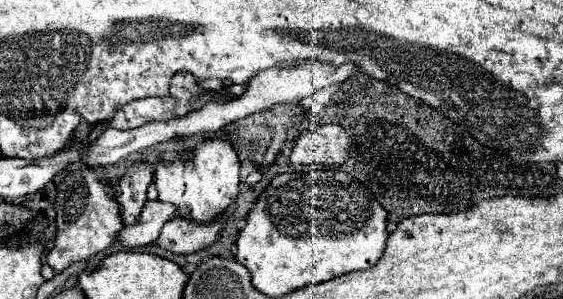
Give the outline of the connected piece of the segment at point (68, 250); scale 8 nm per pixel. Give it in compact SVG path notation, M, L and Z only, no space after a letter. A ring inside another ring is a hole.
M82 161L70 165L54 203L58 237L54 241L54 249L50 249L50 253L46 255L46 263L54 269L54 275L60 275L70 265L88 261L92 255L110 247L114 237L122 229L118 203L114 197L106 195L106 185L108 183L102 181L98 173L90 171Z

